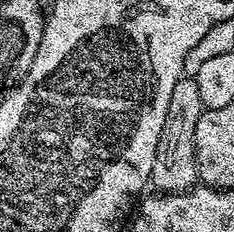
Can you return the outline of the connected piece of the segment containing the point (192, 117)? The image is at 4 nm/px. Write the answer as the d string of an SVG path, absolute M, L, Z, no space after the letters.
M185 74L179 82L175 82L175 90L171 90L171 103L167 106L167 118L163 122L163 134L159 134L159 146L155 150L155 166L149 175L152 187L158 193L181 192L198 183L197 159L195 158L195 122L199 122L203 109L199 98L199 86L192 75Z

